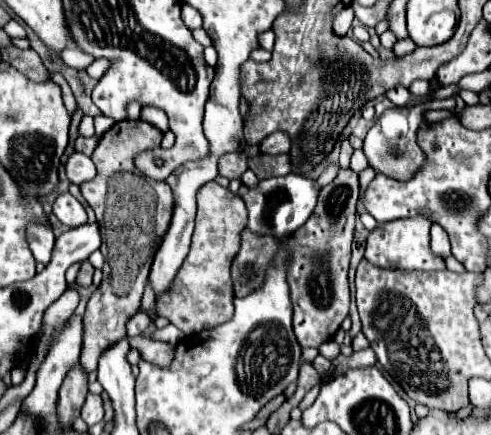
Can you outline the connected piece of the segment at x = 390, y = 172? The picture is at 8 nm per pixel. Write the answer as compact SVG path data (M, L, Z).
M455 96L446 98L443 100L433 100L428 103L418 104L411 106L411 108L389 108L385 110L373 124L373 128L369 130L365 142L363 142L363 152L369 160L369 166L379 172L379 174L385 174L385 176L391 176L395 180L409 180L411 176L415 176L415 172L421 168L423 160L425 160L425 154L423 150L419 148L419 144L415 142L417 139L417 130L423 123L423 111L447 109L455 112L456 103Z

